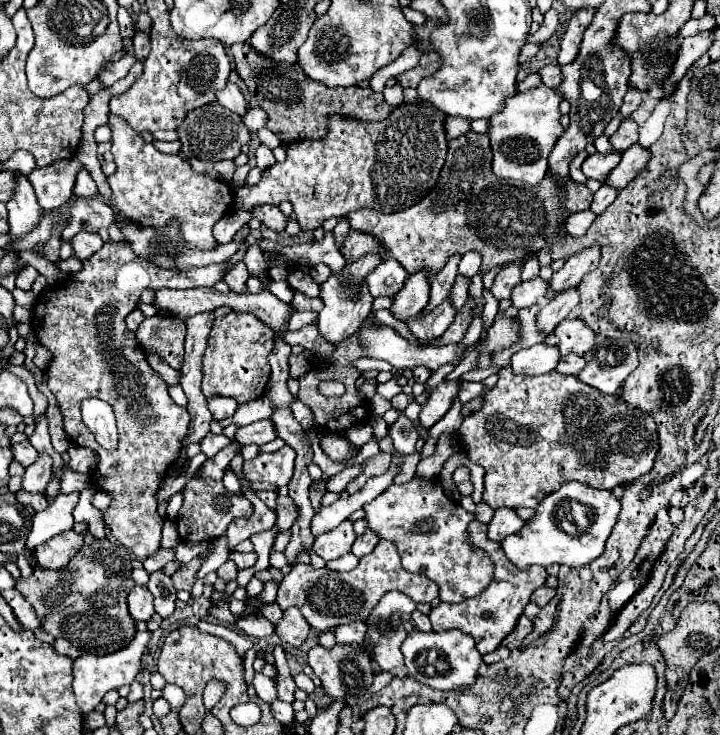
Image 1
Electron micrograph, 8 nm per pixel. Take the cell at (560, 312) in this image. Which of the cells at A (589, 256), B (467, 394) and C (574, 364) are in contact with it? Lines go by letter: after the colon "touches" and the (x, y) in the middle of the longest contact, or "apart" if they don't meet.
A: touches (561, 291)
B: apart
C: apart

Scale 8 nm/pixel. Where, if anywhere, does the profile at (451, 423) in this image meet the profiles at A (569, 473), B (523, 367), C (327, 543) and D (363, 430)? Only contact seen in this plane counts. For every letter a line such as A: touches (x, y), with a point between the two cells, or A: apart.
A: touches (460, 425)
B: apart
C: apart
D: apart

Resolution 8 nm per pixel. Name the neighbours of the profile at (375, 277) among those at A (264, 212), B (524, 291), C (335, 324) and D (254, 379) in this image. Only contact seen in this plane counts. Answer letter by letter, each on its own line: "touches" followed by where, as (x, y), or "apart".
A: apart
B: apart
C: touches (368, 275)
D: apart

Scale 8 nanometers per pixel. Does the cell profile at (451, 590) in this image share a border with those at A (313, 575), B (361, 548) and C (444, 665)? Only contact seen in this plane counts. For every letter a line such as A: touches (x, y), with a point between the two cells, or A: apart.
A: touches (409, 571)
B: touches (375, 532)
C: apart

